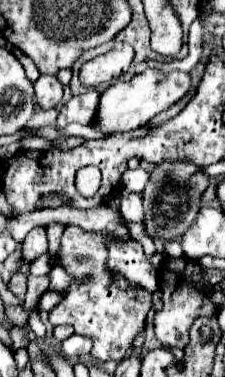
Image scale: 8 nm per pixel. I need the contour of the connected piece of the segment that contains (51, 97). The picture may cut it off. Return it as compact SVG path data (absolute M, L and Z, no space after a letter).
M40 76L34 82L36 102L40 108L56 108L62 100L62 84L56 76Z

